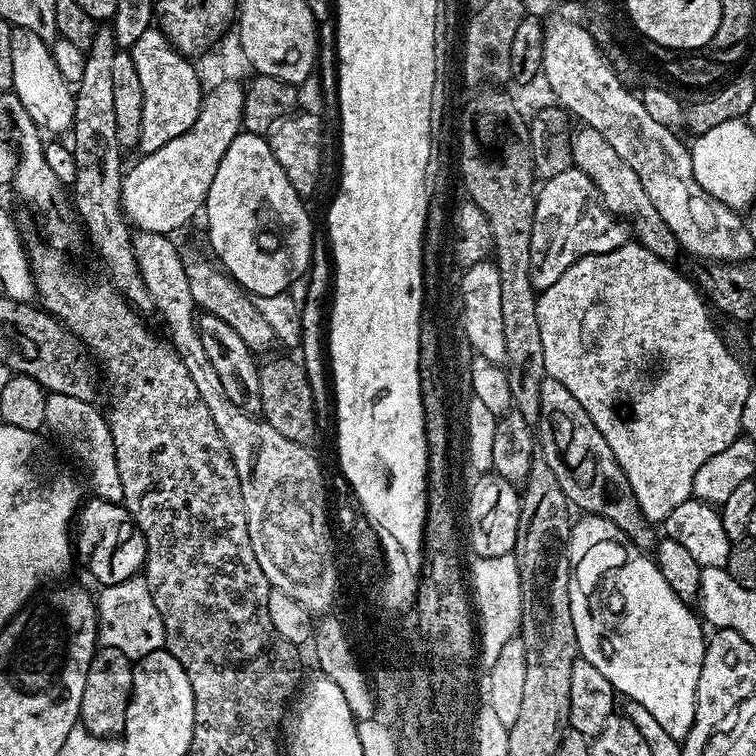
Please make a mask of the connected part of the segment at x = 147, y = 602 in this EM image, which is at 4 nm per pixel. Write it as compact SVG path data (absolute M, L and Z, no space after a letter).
M142 576L105 585L100 592L97 593L96 601L99 618L97 641L101 647L121 650L134 662L164 648L165 626L162 624L162 616L158 613Z

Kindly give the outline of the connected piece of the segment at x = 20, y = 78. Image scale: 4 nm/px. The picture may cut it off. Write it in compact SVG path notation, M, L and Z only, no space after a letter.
M13 27L10 55L11 65L14 68L11 91L16 93L22 106L26 106L26 114L30 114L30 118L41 133L67 133L72 126L76 97L73 85L68 84L66 78L62 78L62 70L54 66L54 58L49 45L42 38L38 38L38 34L25 28Z

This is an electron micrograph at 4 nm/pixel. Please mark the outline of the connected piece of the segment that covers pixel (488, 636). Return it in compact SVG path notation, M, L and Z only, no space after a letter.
M512 552L498 558L476 556L470 564L470 592L478 613L478 652L490 666L498 665L498 654L506 642L517 639L522 618L522 582Z

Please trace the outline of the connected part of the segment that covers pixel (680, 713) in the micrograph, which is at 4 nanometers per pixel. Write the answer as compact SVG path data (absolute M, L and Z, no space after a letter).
M581 515L572 525L572 533L568 539L568 561L572 567L572 577L570 578L570 618L574 618L574 634L576 635L576 646L579 655L594 670L602 673L602 678L606 678L612 684L617 693L621 692L624 700L638 702L638 706L646 706L650 714L670 733L670 738L684 741L690 734L694 726L694 714L696 713L696 691L698 690L698 674L702 674L702 662L704 661L704 649L706 647L706 628L701 617L695 611L688 609L689 605L680 600L674 590L670 590L670 582L662 578L662 570L658 570L655 559L651 555L645 554L628 540L622 538L621 532L614 524L606 518Z

